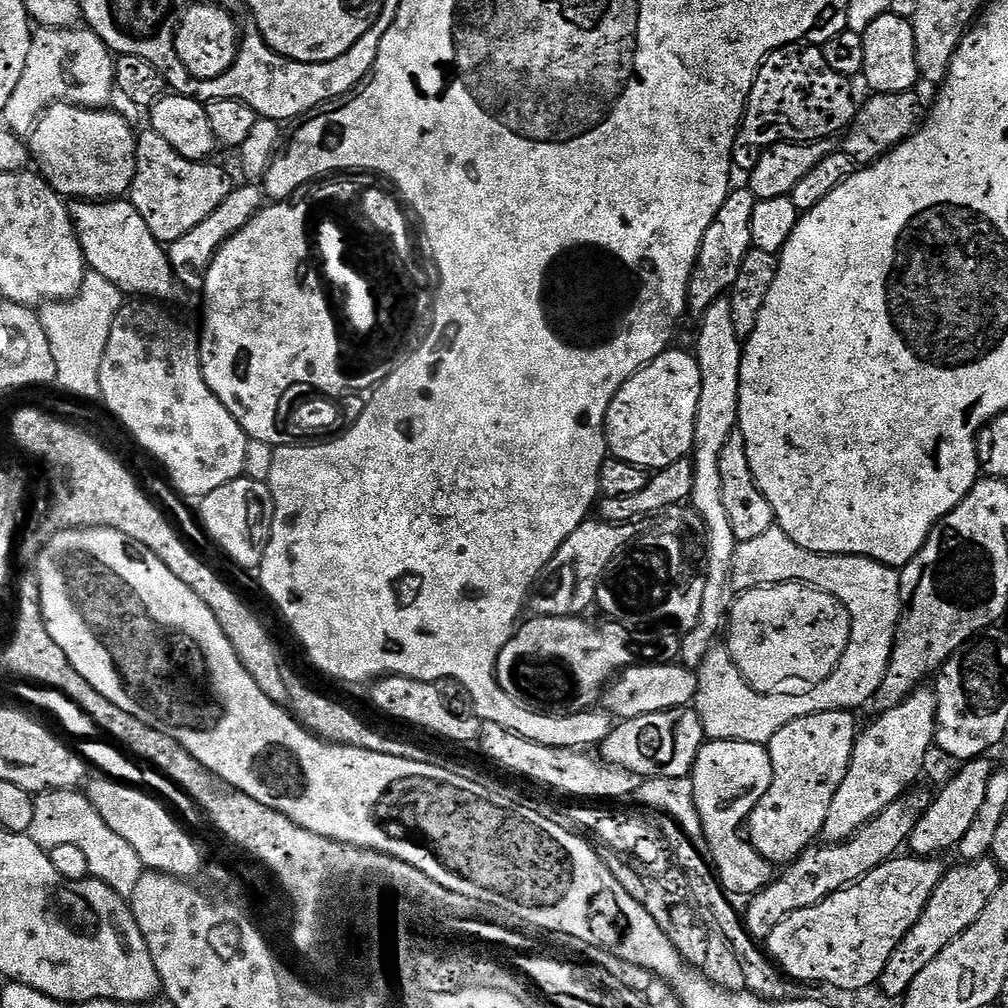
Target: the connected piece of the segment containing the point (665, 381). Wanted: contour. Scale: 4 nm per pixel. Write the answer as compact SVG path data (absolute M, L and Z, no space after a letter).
M669 350L662 353L658 358L654 358L646 367L637 370L637 372L635 372L614 394L614 398L610 402L608 413L604 419L604 438L607 451L611 453L615 459L621 460L622 462L630 462L634 466L638 466L645 470L659 470L666 466L670 466L674 462L685 459L692 451L694 418L698 414L698 394L702 394L702 374L698 374L698 362L691 351L675 352L675 350Z

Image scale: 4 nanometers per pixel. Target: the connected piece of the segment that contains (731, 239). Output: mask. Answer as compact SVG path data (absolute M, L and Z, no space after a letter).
M736 186L729 191L718 214L714 214L714 222L710 222L702 238L700 253L688 283L687 307L696 311L696 314L703 314L715 300L721 299L738 278L742 258L746 258L746 254L752 249L750 217L754 214L756 202L755 194L747 186Z

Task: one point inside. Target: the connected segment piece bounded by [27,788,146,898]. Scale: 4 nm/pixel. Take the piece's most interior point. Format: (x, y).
(63, 817)

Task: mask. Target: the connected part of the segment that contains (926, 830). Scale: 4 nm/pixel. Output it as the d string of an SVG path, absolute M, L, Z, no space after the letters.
M988 758L965 760L960 768L944 784L944 789L933 795L930 806L918 818L918 826L914 826L912 833L908 835L907 847L911 855L925 858L936 858L940 852L948 852L955 849L962 842L962 834L966 834L967 828L974 822L982 802L986 799L987 783L994 771L994 765Z

